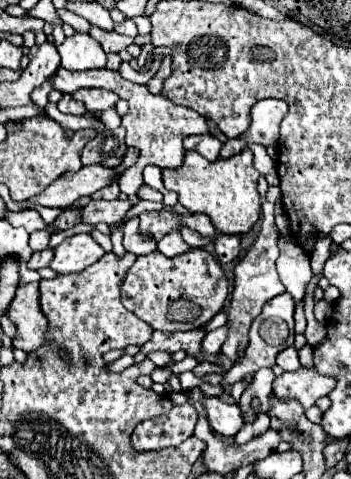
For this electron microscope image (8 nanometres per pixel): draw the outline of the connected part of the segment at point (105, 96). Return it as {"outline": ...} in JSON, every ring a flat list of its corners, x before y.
{"outline":[[79,89,77,93,73,93,73,99,83,101,87,111,105,111,109,107,115,107,115,103,119,101,113,91,105,89]]}

